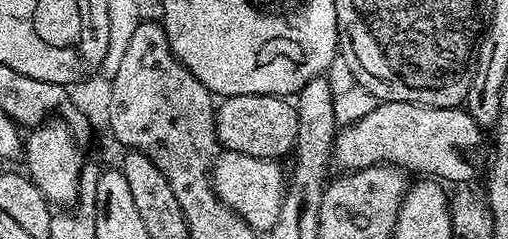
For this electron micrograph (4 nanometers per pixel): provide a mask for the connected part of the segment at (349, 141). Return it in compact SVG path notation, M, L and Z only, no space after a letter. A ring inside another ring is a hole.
M380 102L374 112L366 112L362 120L343 127L337 133L334 162L344 172L391 164L408 172L421 170L424 173L421 175L445 183L468 184L486 166L484 134L485 131L464 108L434 108L413 102Z

